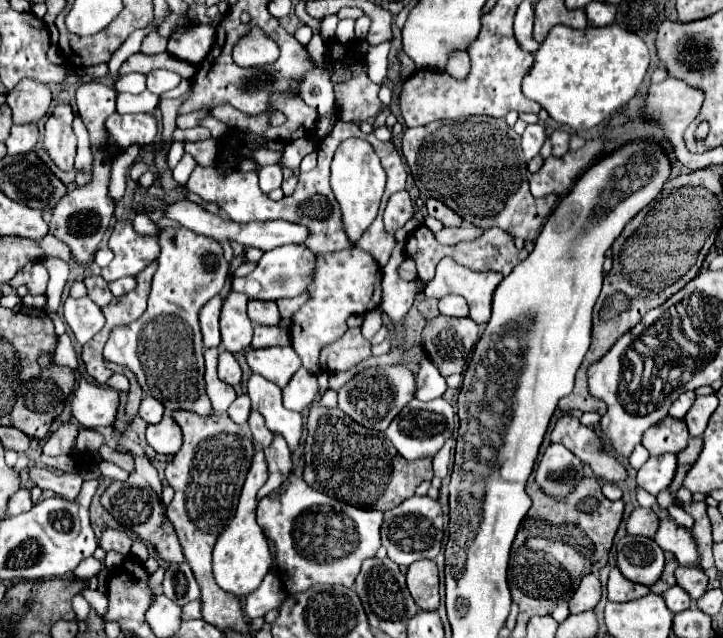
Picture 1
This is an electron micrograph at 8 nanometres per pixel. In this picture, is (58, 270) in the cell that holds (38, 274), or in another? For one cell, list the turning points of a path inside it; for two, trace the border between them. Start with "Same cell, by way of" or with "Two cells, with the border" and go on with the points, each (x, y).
Two cells, with the border (40, 258), (40, 261), (44, 263), (44, 266), (48, 269), (49, 272), (49, 282), (46, 293)

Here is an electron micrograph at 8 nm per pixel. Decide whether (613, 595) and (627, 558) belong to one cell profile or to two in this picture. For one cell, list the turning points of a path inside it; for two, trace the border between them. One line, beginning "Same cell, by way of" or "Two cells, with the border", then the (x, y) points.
Two cells, with the border (617, 566), (618, 569), (622, 572), (622, 575), (626, 577), (626, 579), (629, 579), (634, 583), (639, 583), (640, 585), (647, 585), (650, 588)

